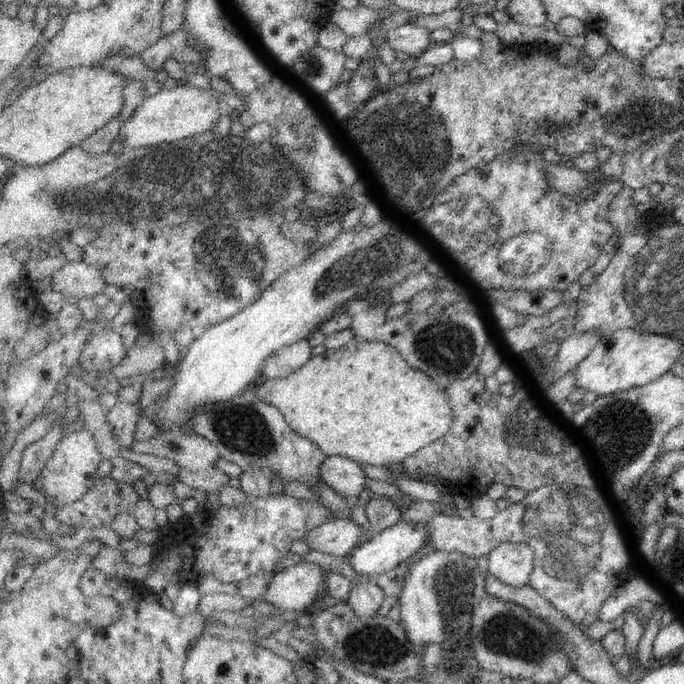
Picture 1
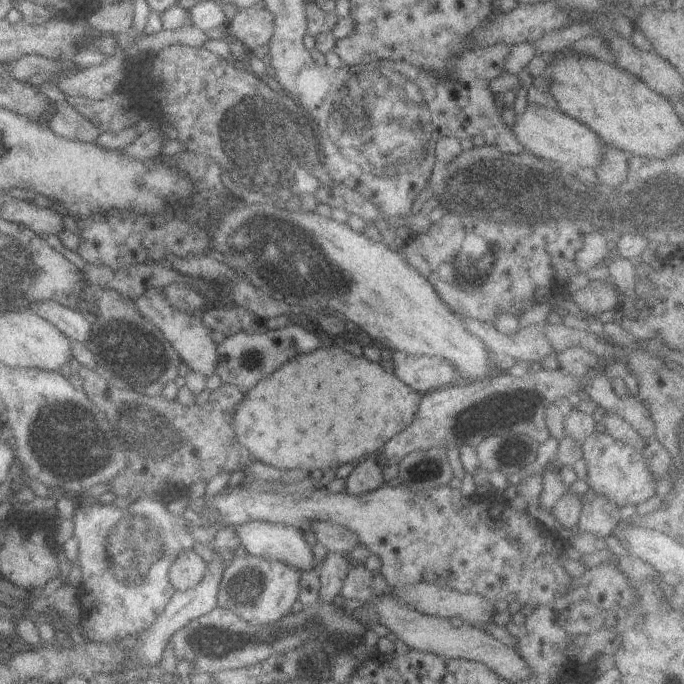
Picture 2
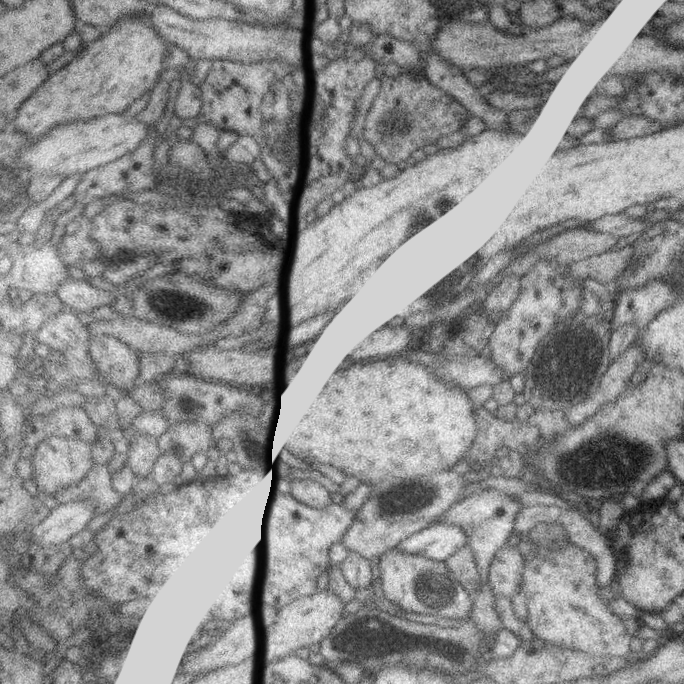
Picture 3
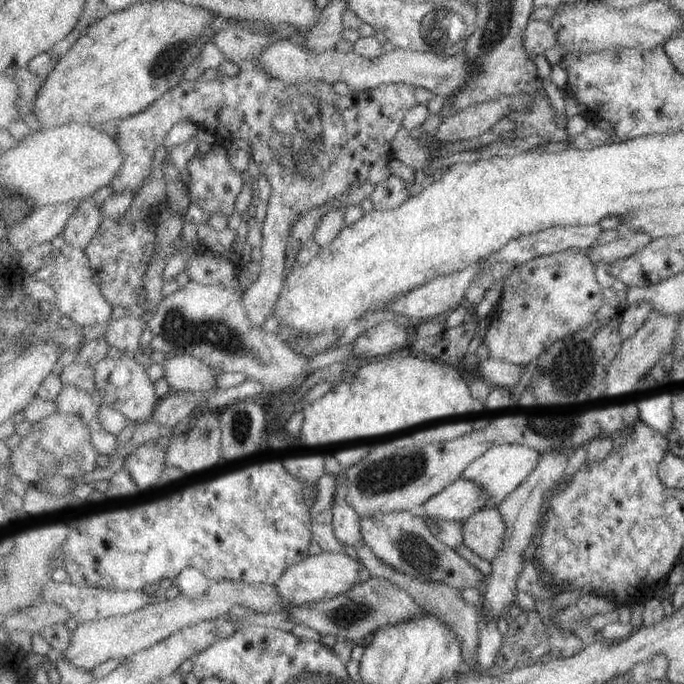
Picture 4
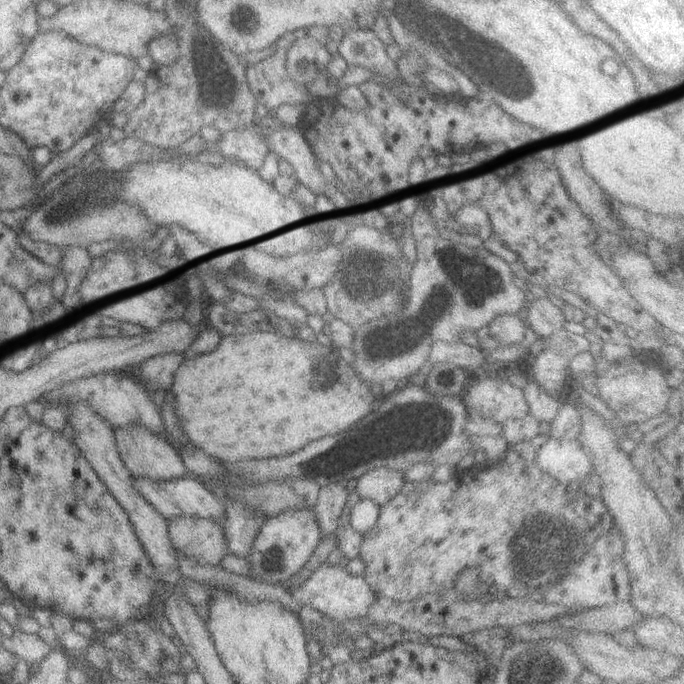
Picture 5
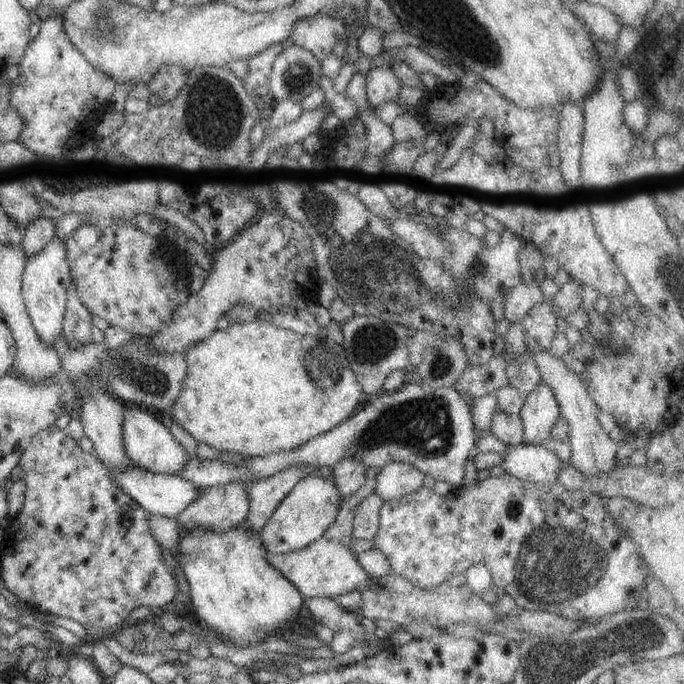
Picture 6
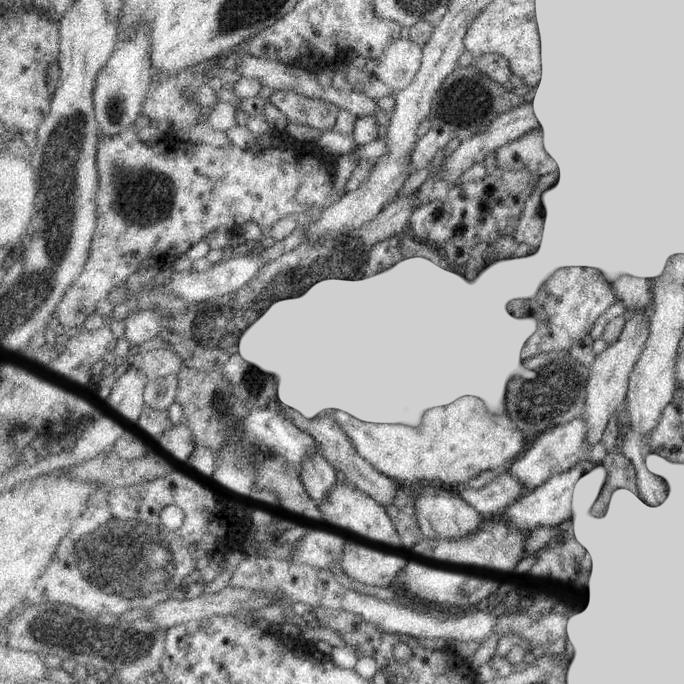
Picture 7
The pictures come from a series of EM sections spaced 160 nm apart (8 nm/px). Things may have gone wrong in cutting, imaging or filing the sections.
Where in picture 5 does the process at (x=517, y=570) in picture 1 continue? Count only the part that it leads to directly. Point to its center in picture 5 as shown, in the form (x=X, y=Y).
(x=201, y=542)

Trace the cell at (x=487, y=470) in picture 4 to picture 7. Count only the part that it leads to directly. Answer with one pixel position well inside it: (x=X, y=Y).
(x=563, y=447)

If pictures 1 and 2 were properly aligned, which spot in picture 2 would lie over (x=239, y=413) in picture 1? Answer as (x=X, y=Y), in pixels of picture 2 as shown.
(x=451, y=418)

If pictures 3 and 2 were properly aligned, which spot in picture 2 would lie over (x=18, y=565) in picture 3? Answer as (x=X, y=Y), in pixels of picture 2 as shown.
(x=660, y=571)

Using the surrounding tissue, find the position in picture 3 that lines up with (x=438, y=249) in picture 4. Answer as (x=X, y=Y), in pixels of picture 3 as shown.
(x=412, y=221)

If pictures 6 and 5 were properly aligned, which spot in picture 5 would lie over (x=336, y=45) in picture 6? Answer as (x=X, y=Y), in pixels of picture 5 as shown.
(x=335, y=43)

